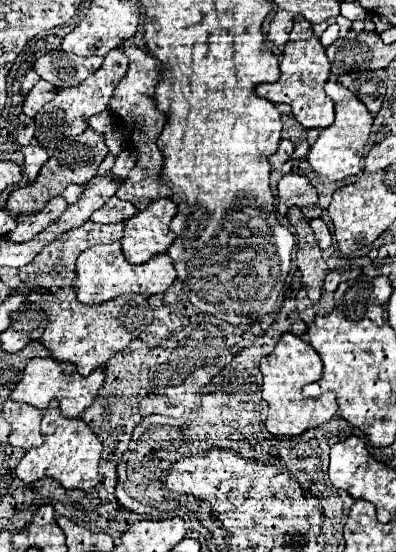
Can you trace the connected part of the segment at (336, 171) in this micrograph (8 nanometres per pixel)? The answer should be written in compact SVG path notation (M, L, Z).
M330 79L324 85L324 91L334 101L334 105L336 105L336 119L334 119L334 123L330 127L326 127L326 129L320 131L320 137L310 147L306 161L310 163L310 167L316 173L324 175L326 179L330 179L330 181L342 181L346 177L358 175L360 169L362 169L360 161L362 161L362 155L364 155L364 145L368 141L368 135L370 135L372 115L364 107L364 103L354 93L350 93L346 87L342 87L338 81Z

